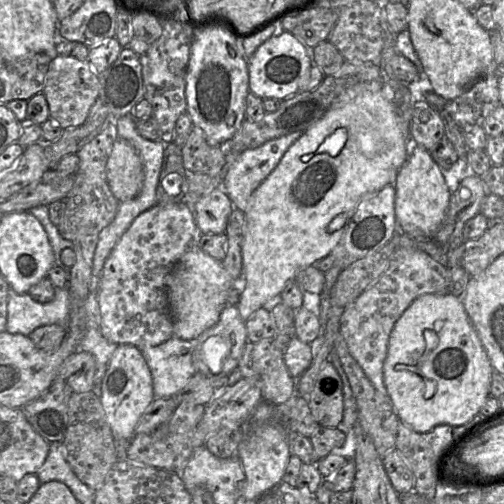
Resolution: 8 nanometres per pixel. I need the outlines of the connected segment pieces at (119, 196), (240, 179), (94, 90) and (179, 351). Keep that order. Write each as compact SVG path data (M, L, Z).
M118 137L106 163L106 180L114 197L121 203L135 198L142 190L144 169L133 145Z
M296 131L240 153L223 173L221 181L221 187L235 208L245 213L252 193L276 168L286 151L302 134L303 131Z
M58 54L49 62L42 94L48 105L49 118L62 129L80 126L86 121L92 105L98 98L98 75L87 60Z
M173 336L160 345L139 349L152 375L154 398L169 398L178 394L196 373L192 360L193 341Z

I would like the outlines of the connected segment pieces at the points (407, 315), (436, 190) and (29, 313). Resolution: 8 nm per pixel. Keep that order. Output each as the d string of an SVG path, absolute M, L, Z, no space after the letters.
M451 293L424 294L412 301L394 324L383 365L384 383L397 416L418 433L429 432L441 424L460 426L473 419L490 396L493 371L489 357L465 311L462 297Z
M413 137L407 141L408 159L398 171L395 181L395 216L397 224L402 228L408 237L432 238L441 225L448 209L451 192L446 183L442 169L432 158L431 152L419 146Z
M9 287L8 298L7 298L7 320L5 328L6 332L11 334L22 334L24 336L28 336L38 327L51 324L63 325L66 327L66 332L67 332L67 324L69 322L69 317L70 317L70 302L69 302L69 292L66 287L55 288L54 298L47 303L36 302L30 297L30 295L28 295L28 293L18 294Z

